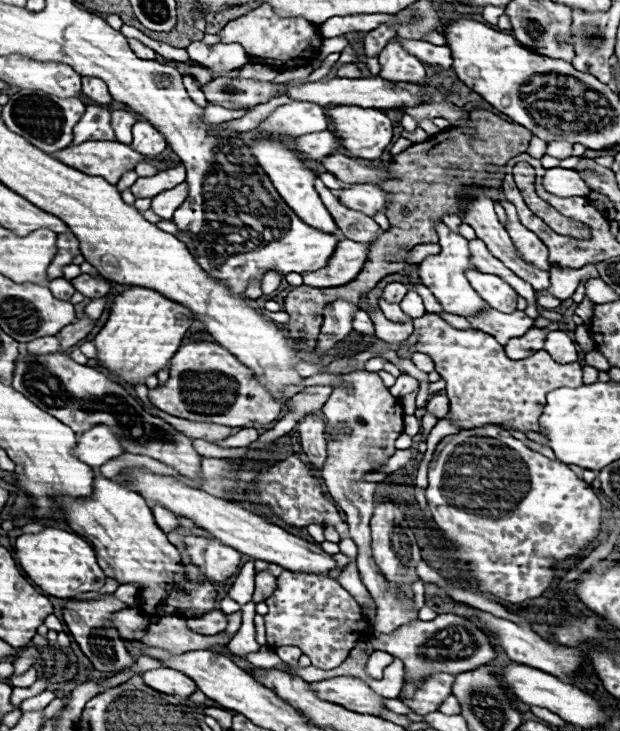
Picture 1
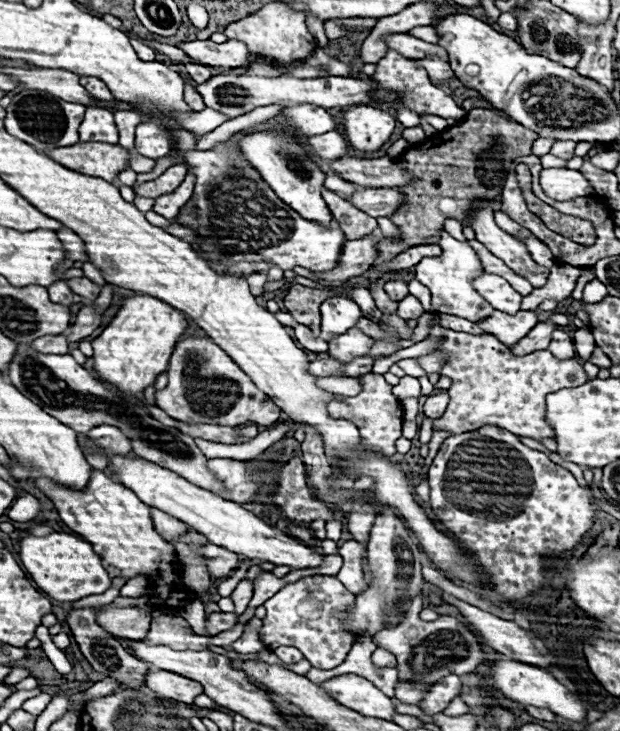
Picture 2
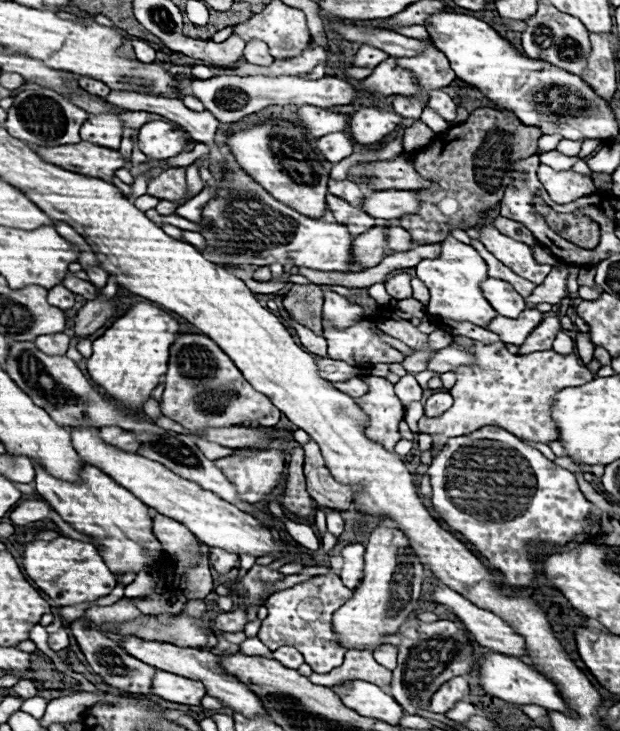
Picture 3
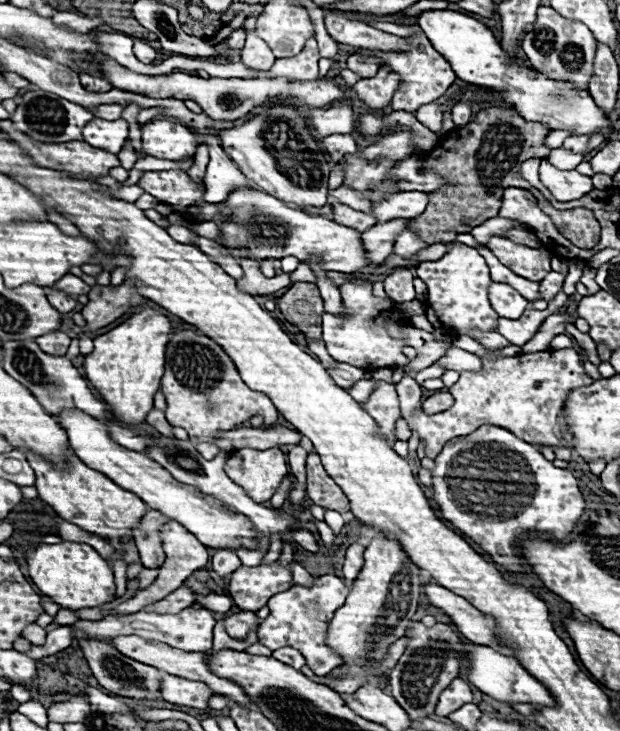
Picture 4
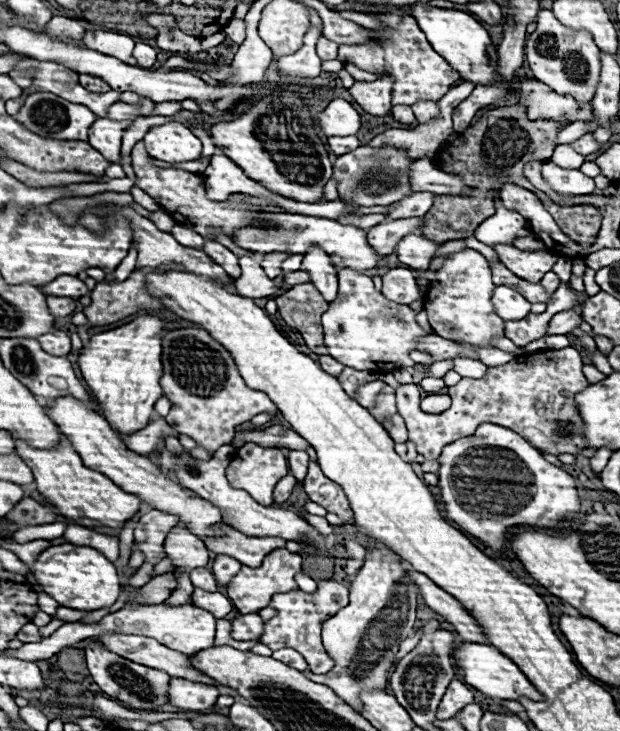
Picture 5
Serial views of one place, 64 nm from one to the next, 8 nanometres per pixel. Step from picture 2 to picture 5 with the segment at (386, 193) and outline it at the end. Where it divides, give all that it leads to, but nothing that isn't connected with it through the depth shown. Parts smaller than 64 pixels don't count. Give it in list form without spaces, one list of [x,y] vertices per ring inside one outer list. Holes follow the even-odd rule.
[[[410,194],[392,204],[392,210],[386,212],[388,220],[396,218],[422,218],[432,208],[434,194]]]

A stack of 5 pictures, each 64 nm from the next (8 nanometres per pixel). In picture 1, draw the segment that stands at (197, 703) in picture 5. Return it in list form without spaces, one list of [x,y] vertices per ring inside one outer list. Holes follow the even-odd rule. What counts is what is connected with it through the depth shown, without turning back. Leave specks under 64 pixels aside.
[[[156,668],[156,670],[146,670],[140,674],[142,680],[152,686],[154,690],[160,690],[164,694],[172,694],[172,696],[190,696],[192,692],[198,690],[196,682],[192,682],[186,674],[180,674],[178,670],[172,668]]]

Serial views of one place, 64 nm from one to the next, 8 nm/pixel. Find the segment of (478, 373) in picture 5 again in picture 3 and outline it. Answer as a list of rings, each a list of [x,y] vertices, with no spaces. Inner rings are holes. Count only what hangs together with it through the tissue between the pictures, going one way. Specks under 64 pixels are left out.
[[[442,348],[438,352],[432,354],[432,358],[428,360],[428,370],[436,372],[436,374],[444,374],[450,372],[452,368],[458,368],[462,364],[472,364],[474,358],[466,352],[460,352],[456,348]]]

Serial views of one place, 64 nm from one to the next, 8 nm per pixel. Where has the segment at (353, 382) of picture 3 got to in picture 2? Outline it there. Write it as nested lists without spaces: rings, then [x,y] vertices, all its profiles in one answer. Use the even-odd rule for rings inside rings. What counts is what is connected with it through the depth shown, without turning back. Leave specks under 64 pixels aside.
[[[326,376],[326,378],[318,378],[316,384],[324,386],[324,390],[332,394],[342,394],[342,396],[354,396],[360,392],[358,380],[348,376]]]

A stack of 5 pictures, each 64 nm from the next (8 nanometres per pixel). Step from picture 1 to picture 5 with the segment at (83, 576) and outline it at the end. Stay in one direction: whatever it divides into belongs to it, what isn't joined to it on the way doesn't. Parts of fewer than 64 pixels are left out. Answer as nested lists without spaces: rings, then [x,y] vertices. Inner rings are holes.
[[[74,544],[50,546],[36,558],[32,574],[46,594],[50,594],[60,606],[72,610],[98,610],[110,606],[122,592],[112,562],[108,562],[98,550],[90,546],[74,546]]]

